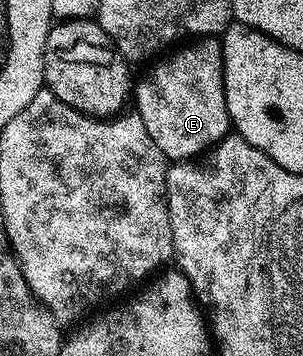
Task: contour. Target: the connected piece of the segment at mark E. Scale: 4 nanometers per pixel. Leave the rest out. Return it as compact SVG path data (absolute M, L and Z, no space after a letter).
M203 36L181 47L173 50L178 52L170 51L166 60L158 59L158 64L135 84L135 110L143 118L151 142L169 162L194 159L231 132L220 39Z

